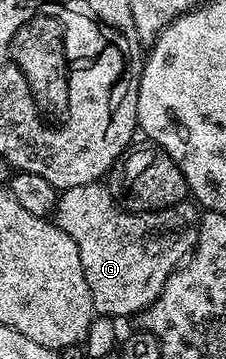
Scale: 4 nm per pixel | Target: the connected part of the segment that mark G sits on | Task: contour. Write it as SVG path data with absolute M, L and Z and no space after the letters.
M103 183L62 190L53 212L55 224L79 248L92 310L112 319L134 318L159 298L169 275L194 253L200 216L200 206L190 200L172 209L129 213L115 204Z

